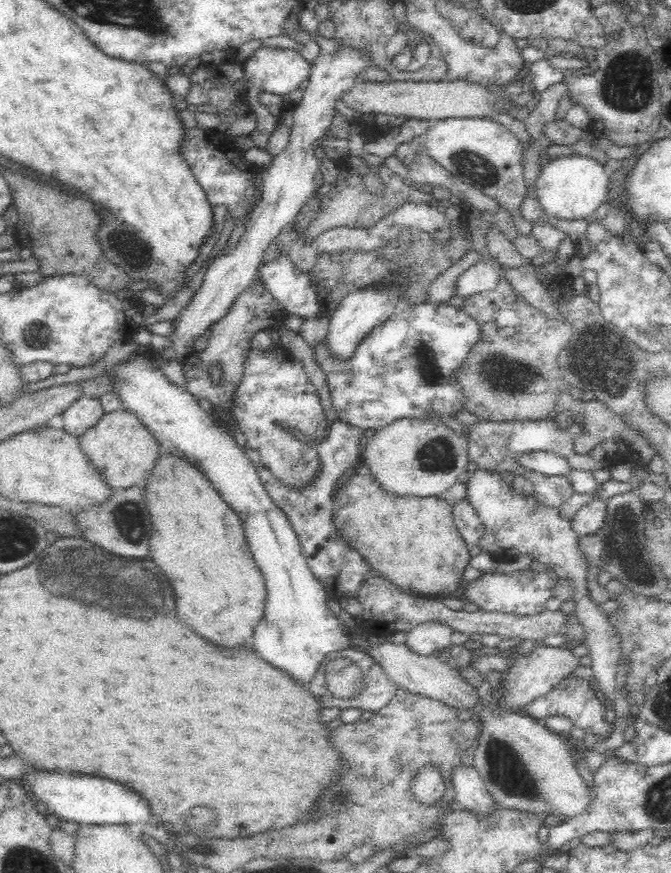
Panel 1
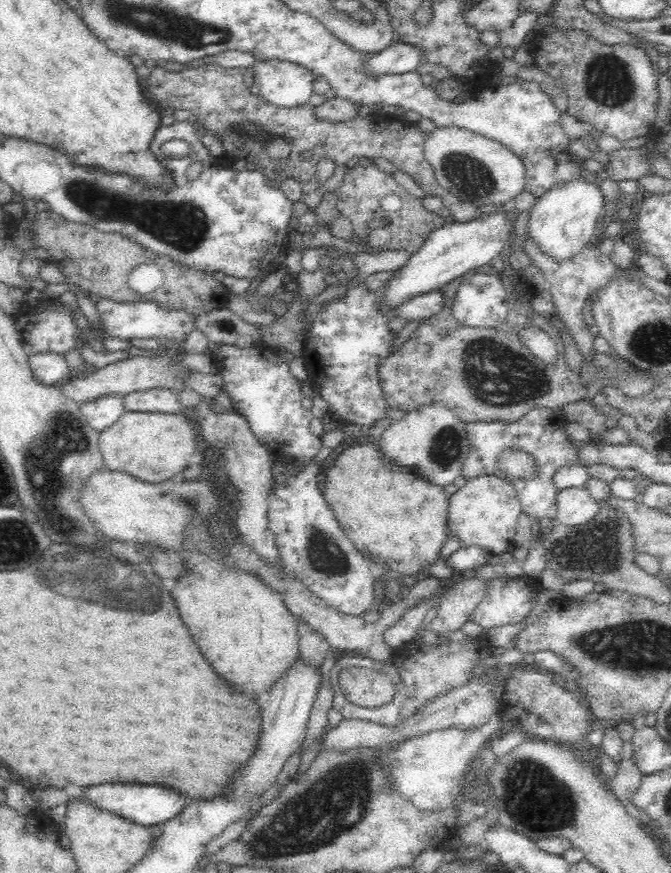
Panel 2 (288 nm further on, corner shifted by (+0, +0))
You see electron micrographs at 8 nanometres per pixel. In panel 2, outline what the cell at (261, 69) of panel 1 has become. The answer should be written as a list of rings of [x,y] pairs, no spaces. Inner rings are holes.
[[[256,60],[254,80],[260,90],[258,98],[266,98],[274,106],[300,106],[308,104],[314,94],[314,72],[290,60]]]

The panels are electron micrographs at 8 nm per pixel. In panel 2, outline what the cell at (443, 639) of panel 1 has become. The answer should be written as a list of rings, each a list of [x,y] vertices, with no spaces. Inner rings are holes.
[[[464,576],[464,580],[456,582],[442,594],[442,604],[438,608],[438,616],[428,624],[428,630],[444,640],[446,632],[462,630],[466,622],[470,622],[470,614],[476,604],[482,600],[484,582],[476,576]]]

